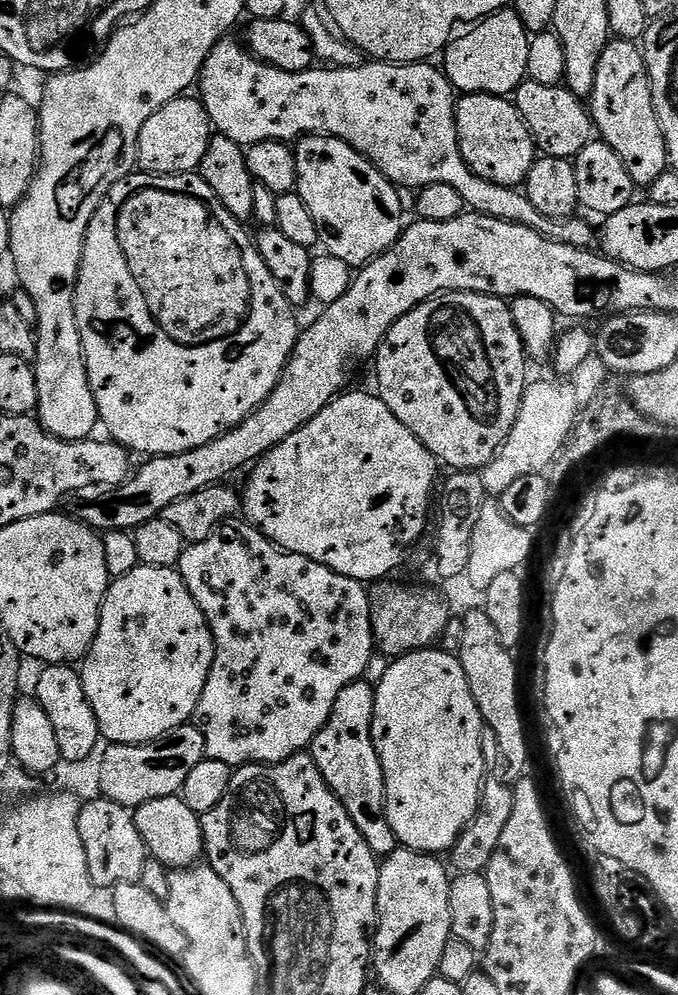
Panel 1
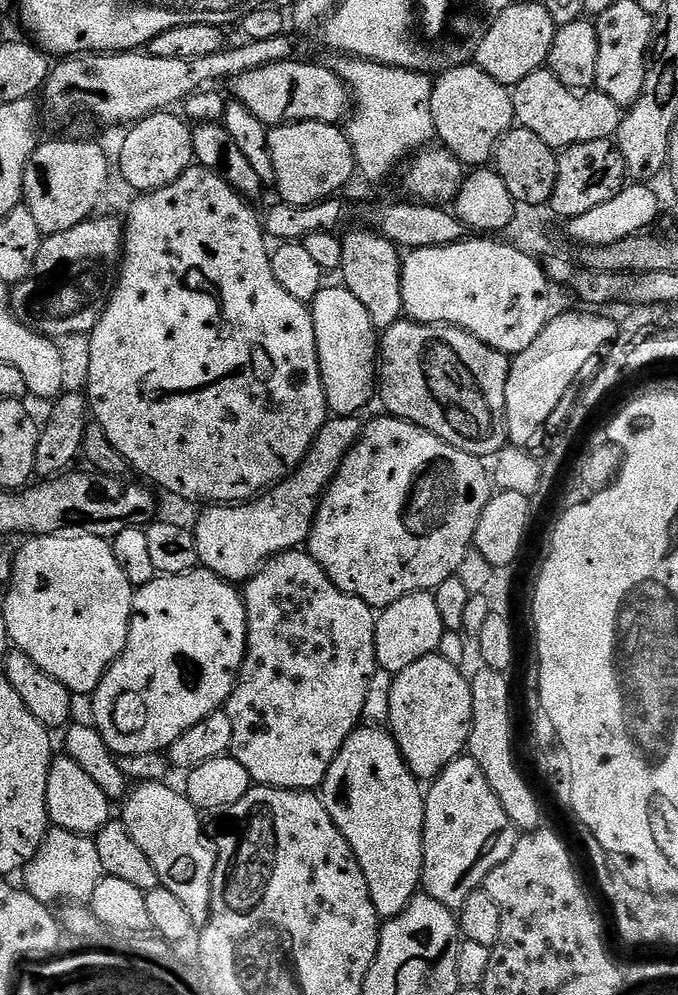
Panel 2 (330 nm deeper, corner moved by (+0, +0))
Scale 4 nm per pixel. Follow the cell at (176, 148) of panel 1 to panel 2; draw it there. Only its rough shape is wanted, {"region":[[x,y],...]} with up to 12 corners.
{"region":[[172,110],[127,129],[120,176],[136,194],[193,167],[192,128]]}

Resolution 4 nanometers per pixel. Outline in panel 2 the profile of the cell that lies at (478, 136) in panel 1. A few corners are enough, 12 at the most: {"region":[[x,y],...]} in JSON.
{"region":[[472,62],[435,77],[439,143],[487,165],[516,124],[509,85]]}

